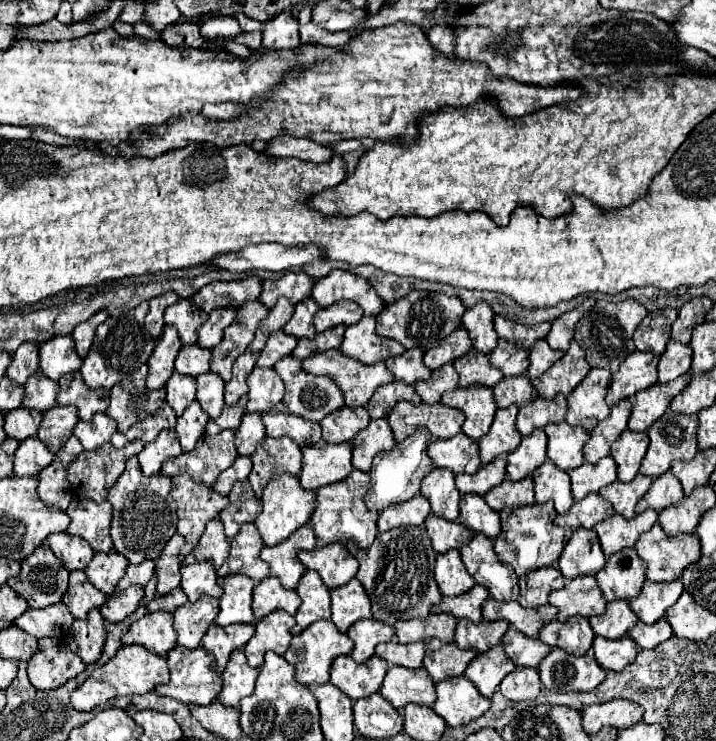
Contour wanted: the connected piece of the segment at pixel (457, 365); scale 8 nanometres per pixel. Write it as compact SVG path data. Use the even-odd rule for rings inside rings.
M468 351L466 355L454 361L454 369L460 375L460 387L470 387L472 383L482 383L486 387L494 387L504 375L496 367L490 367L488 357L478 351Z

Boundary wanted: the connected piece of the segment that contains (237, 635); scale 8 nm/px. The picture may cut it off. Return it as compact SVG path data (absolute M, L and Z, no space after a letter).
M212 625L202 637L202 647L216 657L216 671L222 673L234 649L242 649L254 635L254 625Z

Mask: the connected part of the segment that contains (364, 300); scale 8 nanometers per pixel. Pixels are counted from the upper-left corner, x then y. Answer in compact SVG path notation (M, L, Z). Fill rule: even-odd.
M334 269L326 277L316 279L312 287L312 299L320 307L330 307L340 299L352 299L364 309L366 315L378 315L384 307L384 301L366 279L342 269Z

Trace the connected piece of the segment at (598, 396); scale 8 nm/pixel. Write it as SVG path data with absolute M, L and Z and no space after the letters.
M592 369L584 381L566 397L568 399L568 425L594 429L602 419L608 417L610 407L604 401L610 383L610 371Z

